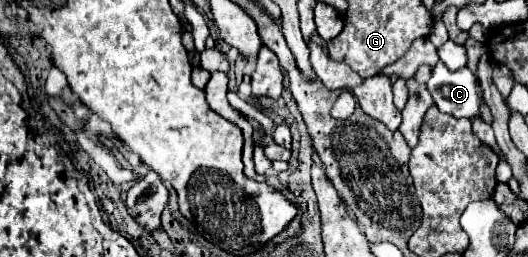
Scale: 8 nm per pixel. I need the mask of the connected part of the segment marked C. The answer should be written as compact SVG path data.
M442 61L434 67L428 81L428 89L436 107L456 119L480 117L480 105L484 103L478 77L468 69L450 71Z

